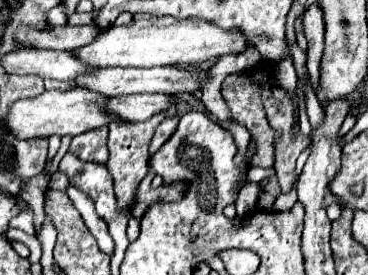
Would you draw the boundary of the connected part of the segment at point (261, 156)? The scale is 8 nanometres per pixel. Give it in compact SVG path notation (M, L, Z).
M229 74L223 80L221 94L231 110L231 118L243 124L251 132L251 138L257 144L257 154L253 156L251 166L271 168L275 162L273 128L267 126L269 122L265 120L263 114L265 110L261 106L259 86L253 80L249 80L245 74Z

